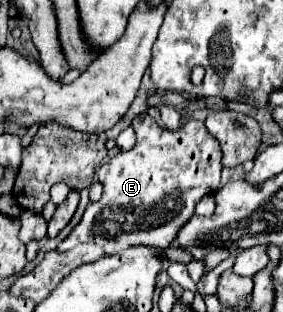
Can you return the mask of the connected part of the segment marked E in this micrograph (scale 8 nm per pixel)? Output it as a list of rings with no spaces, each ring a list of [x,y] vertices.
[[[142,112],[132,120],[132,128],[136,132],[136,146],[128,152],[120,152],[110,158],[98,170],[98,180],[104,186],[102,198],[94,204],[88,204],[82,222],[74,228],[74,232],[58,246],[58,250],[68,250],[82,242],[98,244],[106,250],[106,254],[118,254],[130,246],[148,244],[154,248],[168,248],[176,238],[180,226],[194,214],[198,200],[206,194],[214,194],[220,184],[220,144],[208,136],[204,122],[188,120],[176,132],[168,132],[162,128],[148,112]]]

